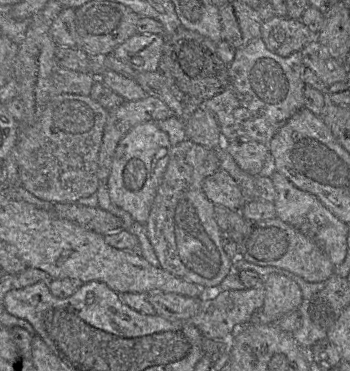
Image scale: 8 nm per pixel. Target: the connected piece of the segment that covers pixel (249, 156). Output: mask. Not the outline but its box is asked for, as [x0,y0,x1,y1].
[225,141,270,176]

